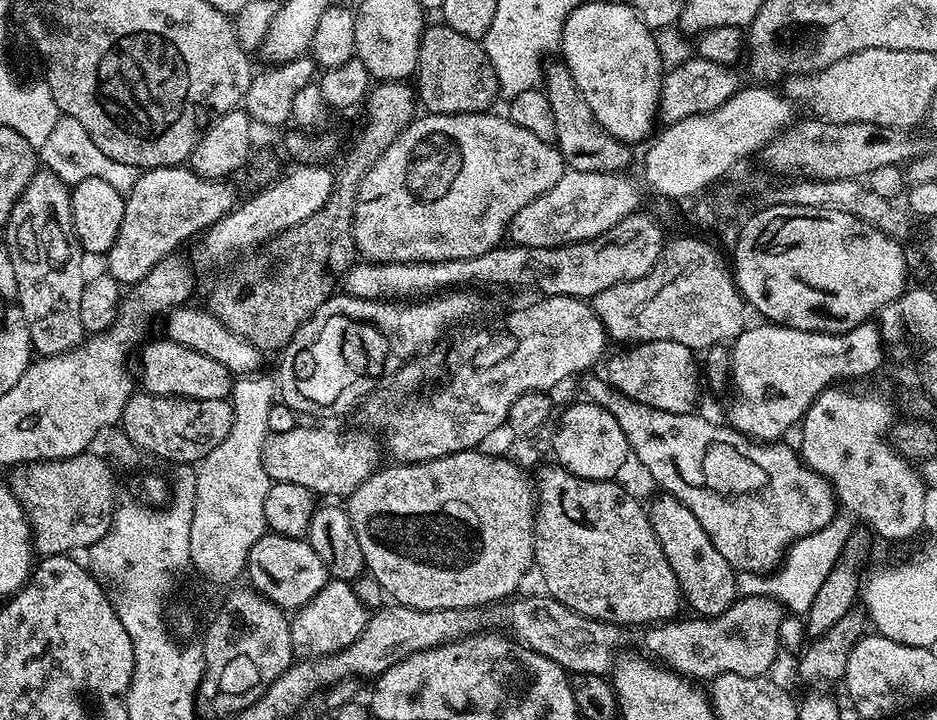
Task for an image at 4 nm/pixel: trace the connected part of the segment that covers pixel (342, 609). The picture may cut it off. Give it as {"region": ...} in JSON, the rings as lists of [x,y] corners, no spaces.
{"region":[[[329,579],[328,584],[322,586],[322,590],[318,590],[318,594],[314,594],[314,598],[310,598],[310,602],[295,609],[294,615],[291,617],[290,638],[293,653],[306,660],[317,660],[319,656],[329,656],[338,650],[346,650],[346,646],[350,646],[350,642],[354,642],[358,638],[358,634],[362,634],[362,630],[366,630],[369,615],[370,610],[358,598],[358,594],[354,594],[349,581]]]}

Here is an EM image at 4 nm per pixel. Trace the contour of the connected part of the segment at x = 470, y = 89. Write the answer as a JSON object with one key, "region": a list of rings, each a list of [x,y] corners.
{"region":[[[443,22],[429,23],[425,27],[418,50],[414,89],[423,111],[434,116],[487,112],[500,96],[498,78],[483,43],[458,34],[458,30],[450,30]]]}

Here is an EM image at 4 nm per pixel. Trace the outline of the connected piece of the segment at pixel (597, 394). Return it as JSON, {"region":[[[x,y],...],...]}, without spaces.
{"region":[[[596,374],[583,377],[584,392],[591,403],[602,406],[614,418],[628,439],[628,447],[637,460],[652,475],[661,493],[678,498],[702,522],[702,530],[714,542],[722,558],[736,572],[759,572],[767,574],[784,559],[784,553],[795,540],[822,530],[830,521],[837,519],[838,501],[836,493],[814,470],[805,466],[795,447],[787,448],[784,442],[761,442],[751,440],[727,423],[715,424],[696,412],[670,414],[670,410],[658,410],[642,402],[634,402],[612,387],[607,379],[600,380]]]}

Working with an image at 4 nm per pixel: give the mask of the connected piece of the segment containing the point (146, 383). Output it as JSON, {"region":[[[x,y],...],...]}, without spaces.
{"region":[[[167,338],[152,340],[146,344],[139,349],[138,384],[143,391],[152,396],[183,396],[185,400],[228,400],[231,397],[234,376],[226,370],[226,366],[222,366],[222,362],[214,362],[214,358],[206,358],[206,354],[198,354],[198,350],[190,350],[190,346],[182,346]]]}

